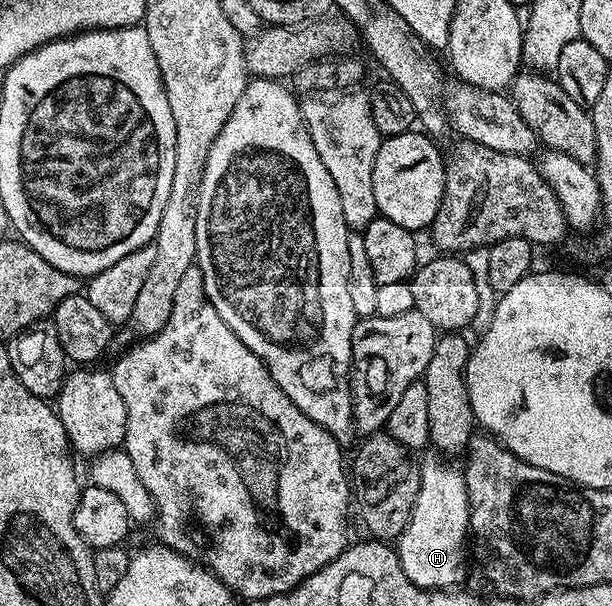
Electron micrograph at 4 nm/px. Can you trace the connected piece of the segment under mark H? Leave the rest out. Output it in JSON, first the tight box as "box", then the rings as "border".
{"box":[396,455,469,589],"border":[[[432,455],[420,462],[419,495],[407,527],[396,538],[397,558],[405,574],[420,589],[456,588],[467,575],[465,543],[469,541],[469,495],[465,474],[444,456]]]}

